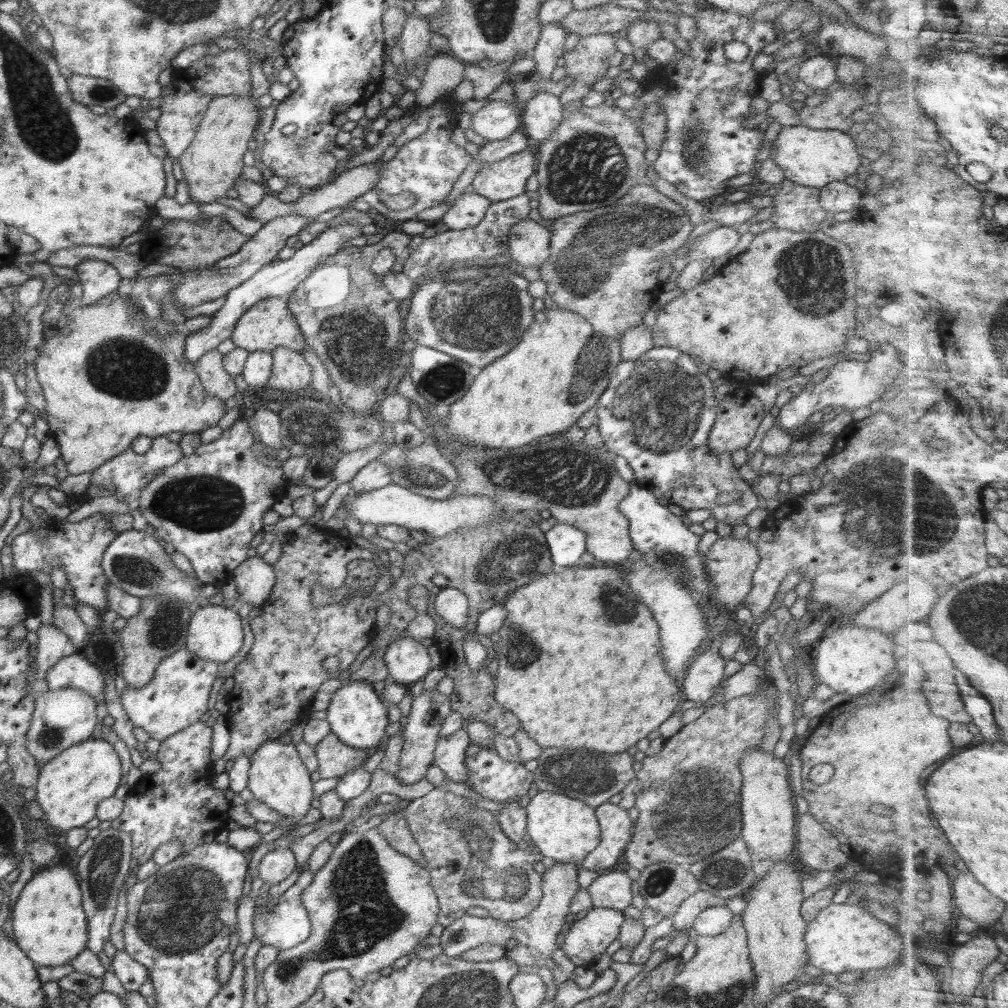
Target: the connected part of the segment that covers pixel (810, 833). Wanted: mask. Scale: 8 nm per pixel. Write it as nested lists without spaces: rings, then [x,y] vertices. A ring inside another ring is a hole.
[[[799,814],[796,837],[800,851],[800,866],[811,870],[840,871],[851,855],[840,851],[832,832],[825,830],[812,814]]]

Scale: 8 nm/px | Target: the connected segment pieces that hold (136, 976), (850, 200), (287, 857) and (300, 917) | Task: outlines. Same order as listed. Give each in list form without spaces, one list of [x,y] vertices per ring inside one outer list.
[[[117,950],[112,959],[113,972],[126,991],[136,992],[146,982],[149,972],[143,964],[132,958],[125,950]]]
[[[844,180],[829,182],[819,189],[820,204],[834,214],[858,208],[861,196],[860,186],[848,185]]]
[[[271,848],[257,867],[259,878],[270,886],[277,885],[296,869],[295,854],[287,848]]]
[[[328,841],[318,844],[311,852],[307,860],[307,869],[303,870],[294,886],[290,886],[278,904],[274,906],[274,910],[270,910],[267,905],[267,895],[260,900],[256,901],[256,909],[260,909],[260,914],[253,919],[253,931],[255,940],[260,940],[264,946],[274,946],[280,951],[292,948],[304,942],[311,933],[311,922],[304,905],[302,905],[302,894],[306,892],[306,888],[310,888],[310,883],[313,881],[315,872],[330,858],[331,852],[334,850],[335,845],[330,844]]]

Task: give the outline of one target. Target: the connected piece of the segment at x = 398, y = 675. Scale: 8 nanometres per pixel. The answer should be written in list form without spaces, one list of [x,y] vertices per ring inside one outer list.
[[[404,637],[392,641],[383,659],[389,672],[389,680],[411,686],[434,667],[427,648],[418,639]]]

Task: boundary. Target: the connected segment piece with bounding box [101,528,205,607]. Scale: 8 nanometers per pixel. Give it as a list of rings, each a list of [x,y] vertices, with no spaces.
[[[130,529],[117,533],[114,540],[105,548],[101,568],[108,581],[135,597],[166,597],[167,599],[190,606],[196,599],[203,603],[200,592],[204,583],[180,571],[164,551],[163,543],[153,534]]]

